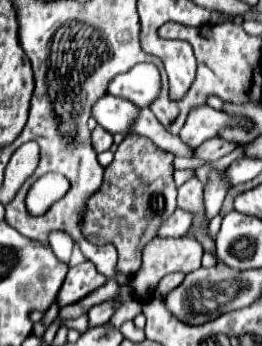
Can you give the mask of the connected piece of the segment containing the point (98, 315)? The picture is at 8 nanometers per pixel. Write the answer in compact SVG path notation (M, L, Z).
M102 302L102 304L94 306L92 310L88 310L88 328L106 324L106 320L110 320L114 308L116 308L114 302Z

